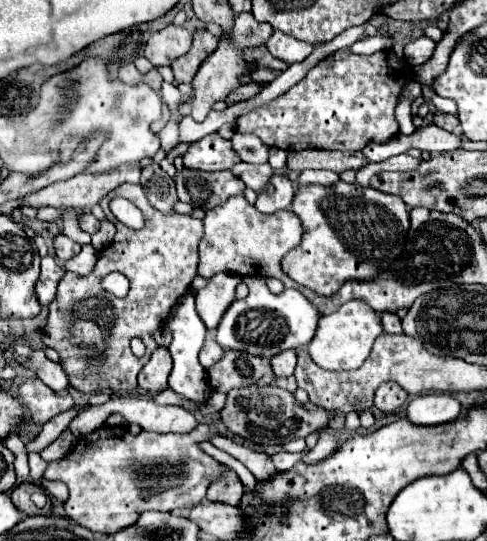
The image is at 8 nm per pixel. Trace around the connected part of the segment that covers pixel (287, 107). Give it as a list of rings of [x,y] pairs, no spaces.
[[[342,49],[320,61],[290,91],[242,113],[236,119],[236,131],[254,133],[266,147],[284,151],[360,151],[368,141],[386,143],[398,133],[394,109],[410,77],[412,67],[404,59],[398,59],[392,49],[374,55],[354,55],[350,49]]]

